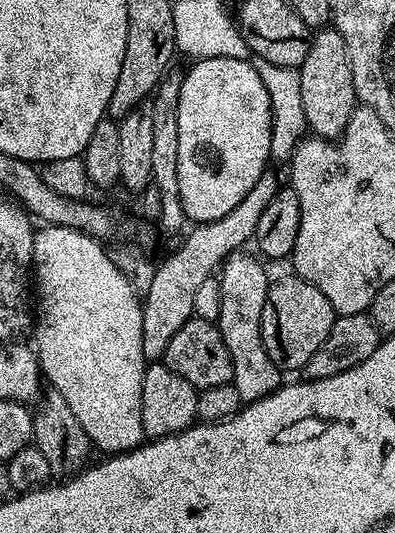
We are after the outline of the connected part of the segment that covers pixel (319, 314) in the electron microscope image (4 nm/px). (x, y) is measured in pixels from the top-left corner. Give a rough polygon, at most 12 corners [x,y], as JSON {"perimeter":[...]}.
{"perimeter":[[302,277],[272,284],[263,342],[302,370],[329,339],[335,308]]}

